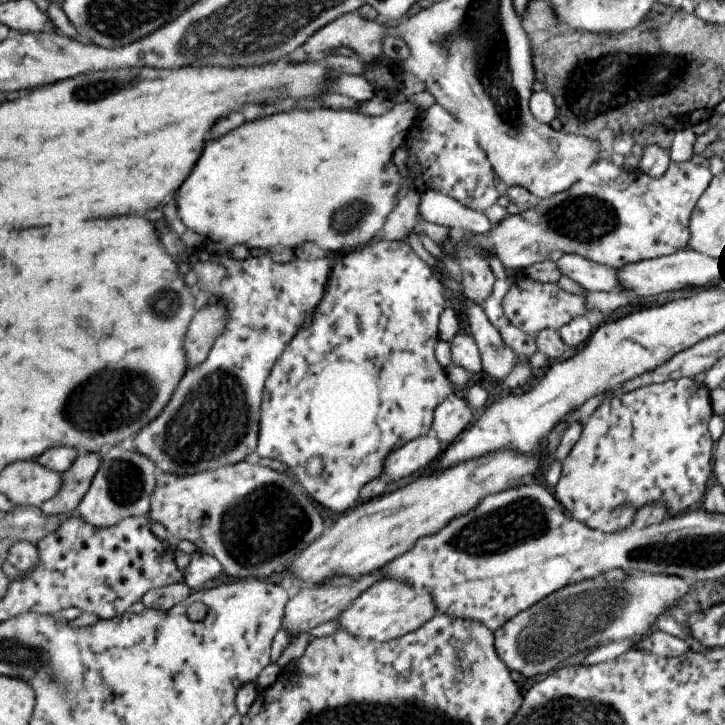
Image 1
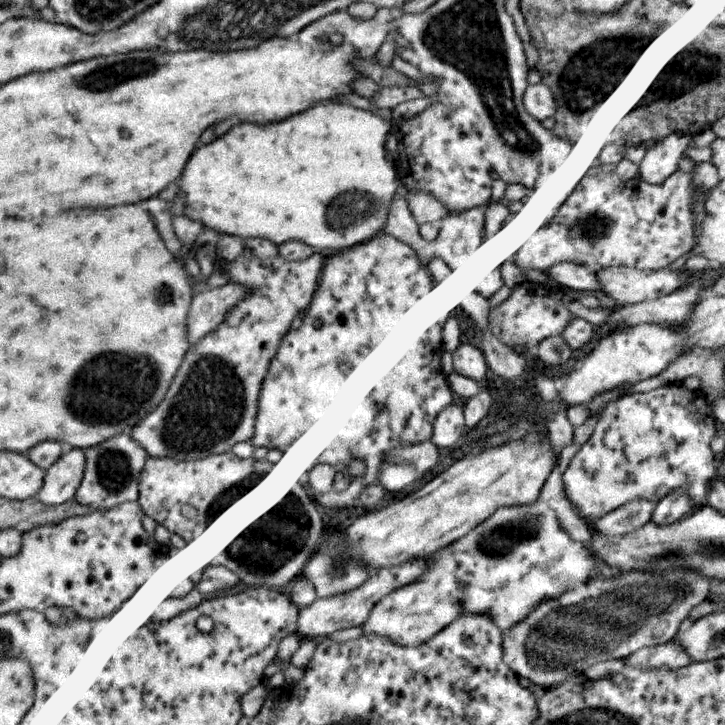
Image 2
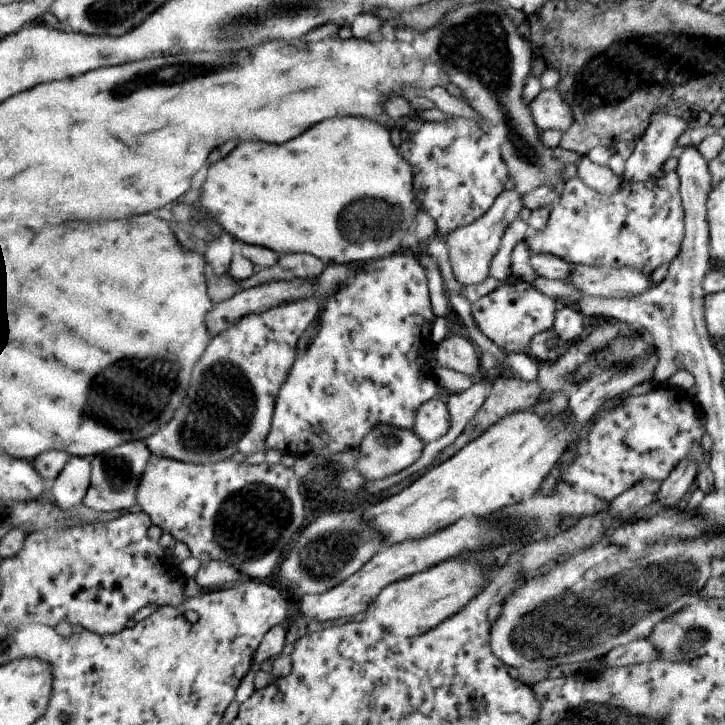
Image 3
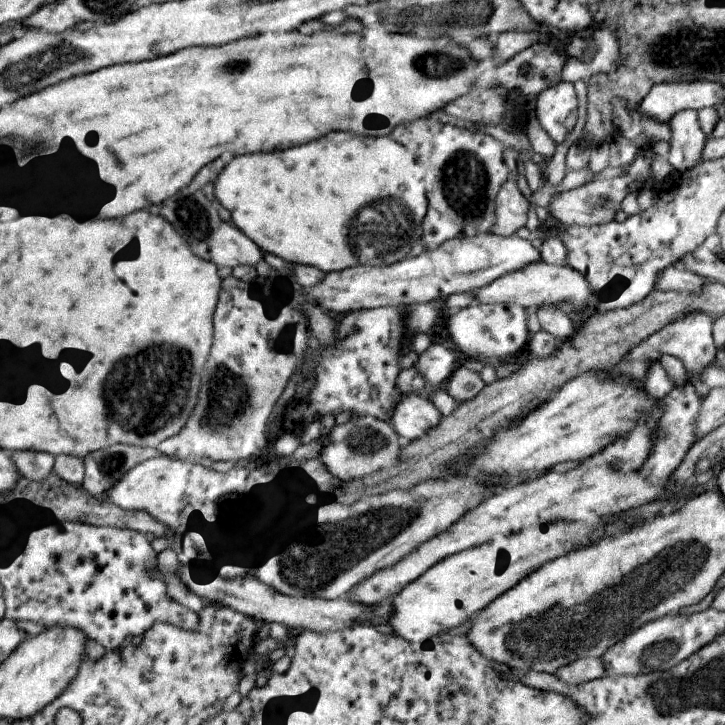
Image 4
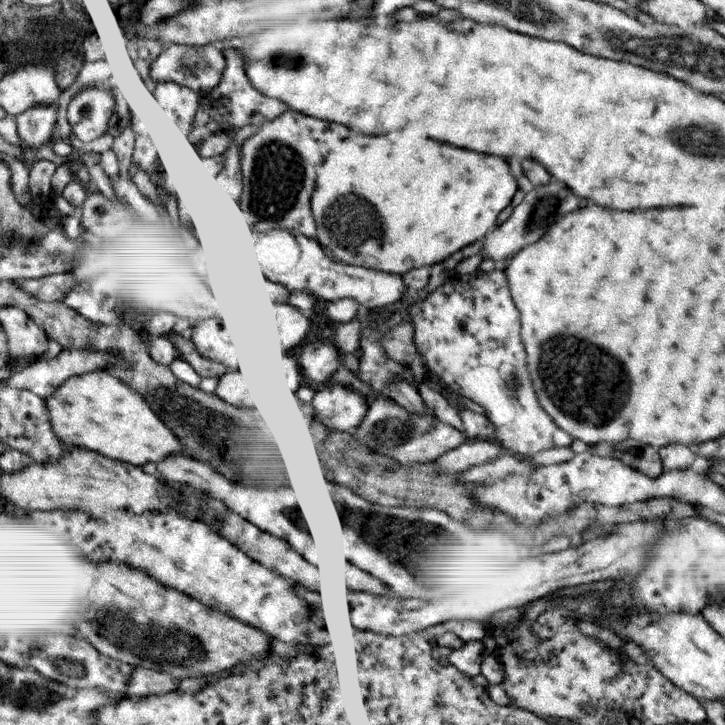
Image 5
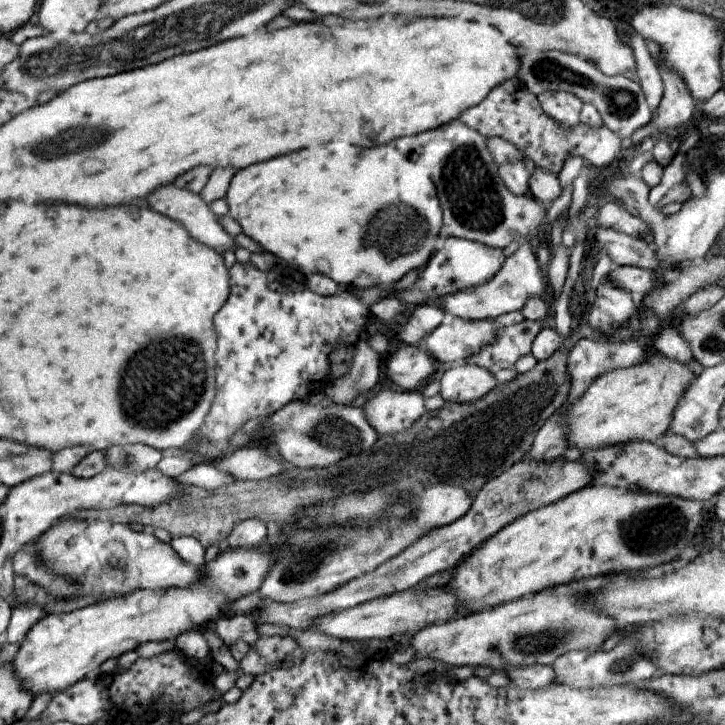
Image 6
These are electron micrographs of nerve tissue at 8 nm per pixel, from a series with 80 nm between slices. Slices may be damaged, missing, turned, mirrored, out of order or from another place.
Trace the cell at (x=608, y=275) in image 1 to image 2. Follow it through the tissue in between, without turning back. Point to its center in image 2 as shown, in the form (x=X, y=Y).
(x=569, y=275)

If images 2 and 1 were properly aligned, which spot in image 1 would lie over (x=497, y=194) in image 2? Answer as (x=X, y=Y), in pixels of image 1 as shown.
(x=505, y=202)

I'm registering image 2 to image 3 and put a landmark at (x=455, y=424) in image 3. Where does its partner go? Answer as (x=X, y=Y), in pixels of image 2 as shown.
(x=462, y=431)

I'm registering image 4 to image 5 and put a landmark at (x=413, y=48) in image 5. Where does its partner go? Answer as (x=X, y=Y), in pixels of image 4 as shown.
(x=332, y=56)

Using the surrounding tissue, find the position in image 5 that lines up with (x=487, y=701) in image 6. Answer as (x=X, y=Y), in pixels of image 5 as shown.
(x=222, y=707)

